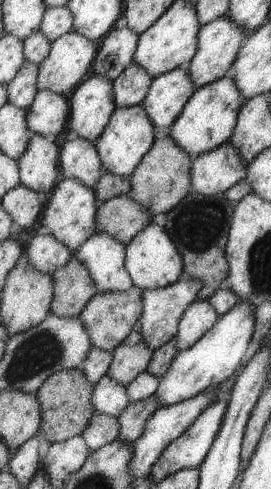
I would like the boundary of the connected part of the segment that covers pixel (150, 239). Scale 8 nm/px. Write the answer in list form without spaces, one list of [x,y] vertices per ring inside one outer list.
[[[151,223],[144,228],[143,232],[140,232],[140,235],[136,236],[135,240],[132,240],[132,243],[127,245],[125,266],[128,273],[131,274],[135,286],[142,290],[165,288],[177,284],[186,277],[182,254],[167,230],[158,224]]]

